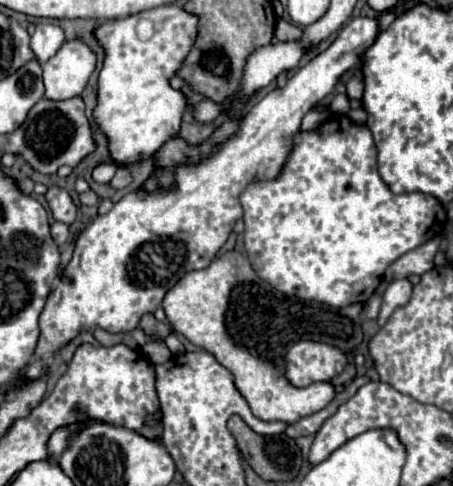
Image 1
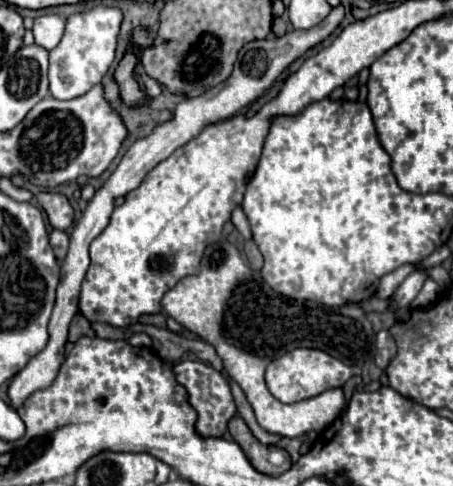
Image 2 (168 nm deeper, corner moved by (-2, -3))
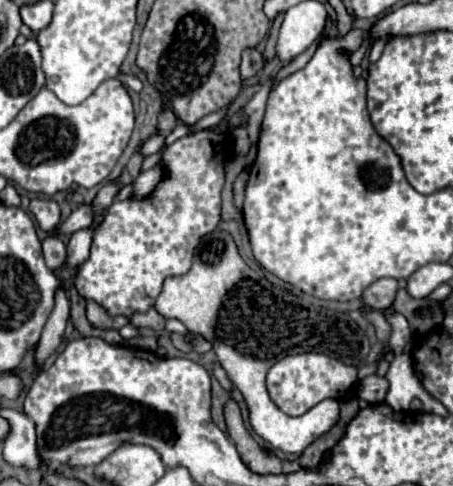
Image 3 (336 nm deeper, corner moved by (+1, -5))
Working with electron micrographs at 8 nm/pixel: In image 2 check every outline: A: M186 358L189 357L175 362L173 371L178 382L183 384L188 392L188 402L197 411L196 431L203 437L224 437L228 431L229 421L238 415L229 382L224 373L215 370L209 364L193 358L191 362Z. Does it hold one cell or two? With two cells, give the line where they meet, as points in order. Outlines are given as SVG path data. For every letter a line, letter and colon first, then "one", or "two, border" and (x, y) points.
A: one

